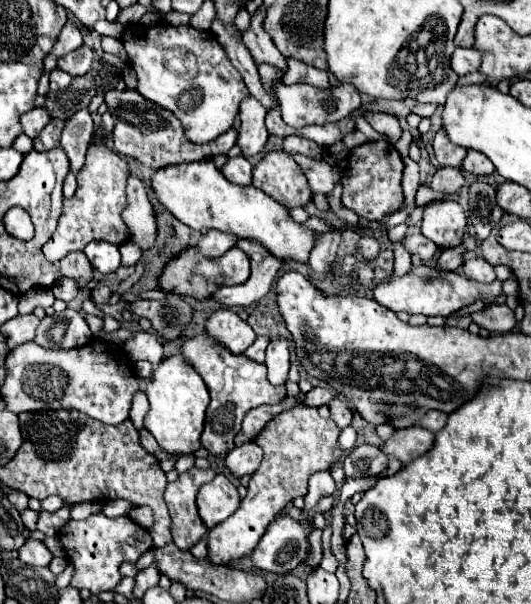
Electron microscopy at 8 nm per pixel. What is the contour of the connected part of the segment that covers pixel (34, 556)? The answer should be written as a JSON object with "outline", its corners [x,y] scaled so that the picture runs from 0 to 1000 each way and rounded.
{"outline":[[[49,892],[49,899],[34,909],[34,925],[53,932],[53,935],[90,935],[98,925],[98,916],[87,909],[79,896],[68,892]]]}

